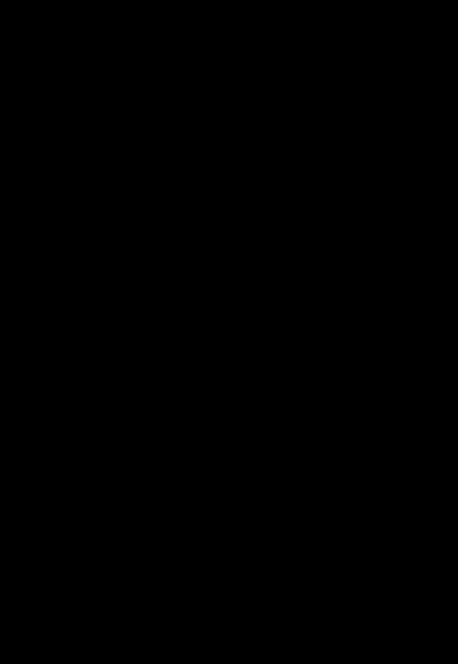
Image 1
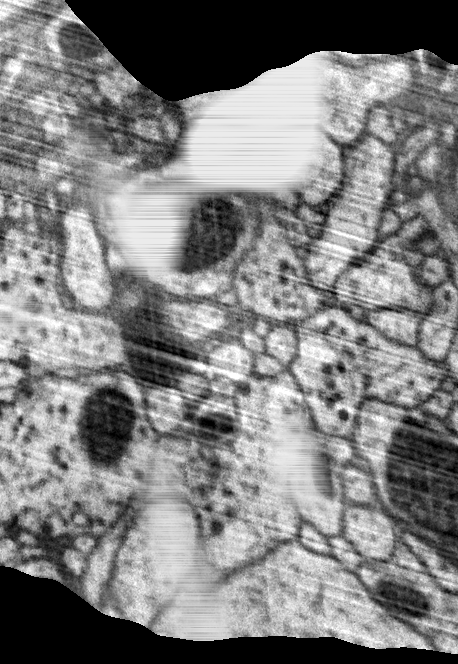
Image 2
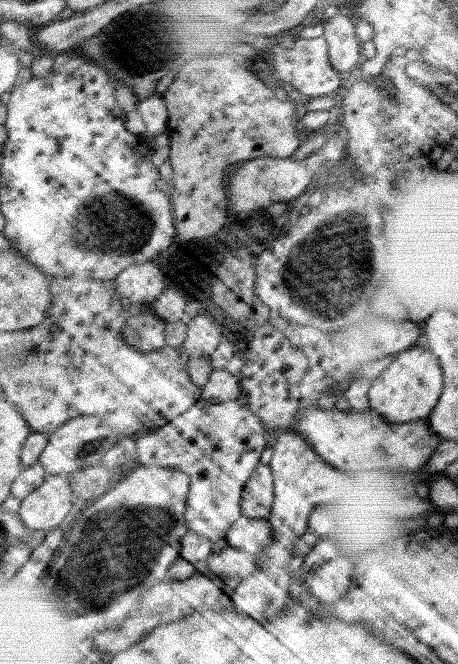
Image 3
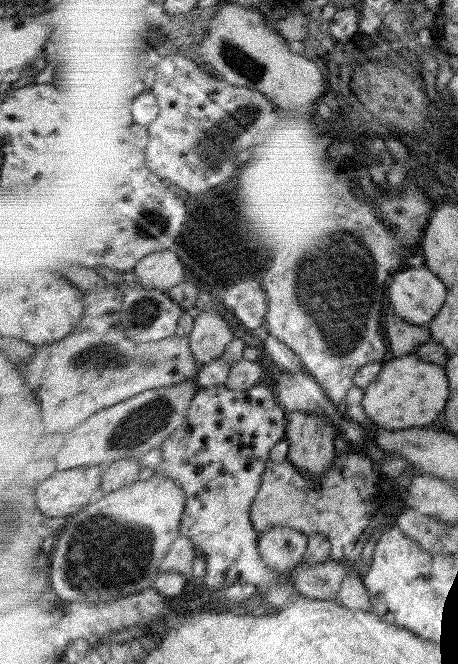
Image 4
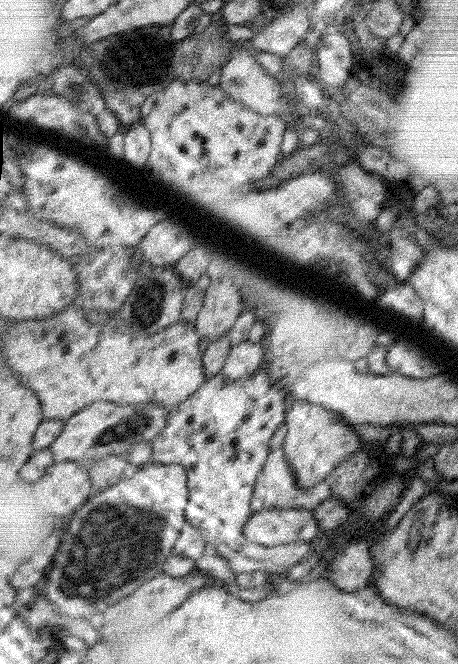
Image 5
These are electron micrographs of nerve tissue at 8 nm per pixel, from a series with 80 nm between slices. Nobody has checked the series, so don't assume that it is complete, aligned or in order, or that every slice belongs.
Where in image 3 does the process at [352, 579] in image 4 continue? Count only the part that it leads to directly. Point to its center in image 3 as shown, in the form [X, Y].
[329, 582]

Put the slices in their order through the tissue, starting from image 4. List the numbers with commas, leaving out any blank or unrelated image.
4, 5, 2, 3

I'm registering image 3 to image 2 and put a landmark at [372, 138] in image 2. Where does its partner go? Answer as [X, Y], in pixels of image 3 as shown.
[442, 445]

